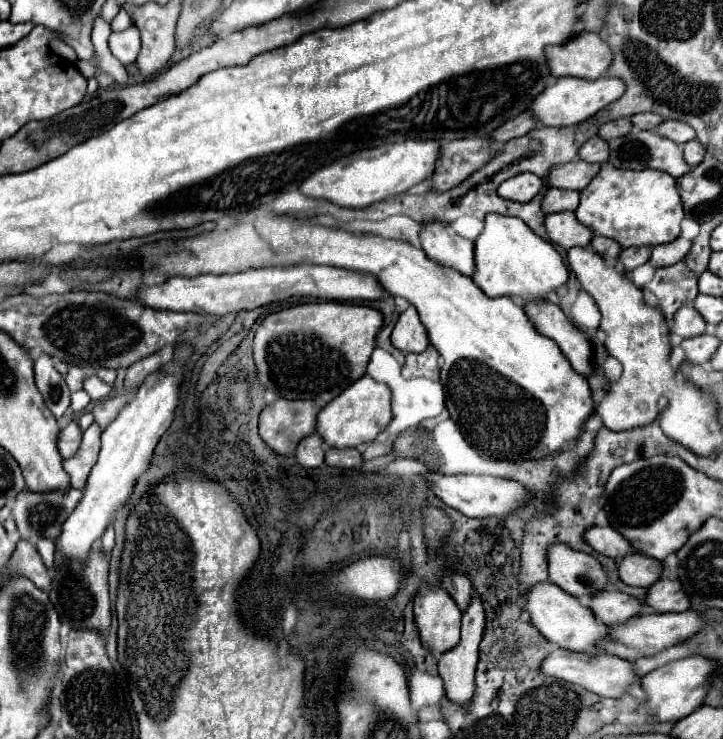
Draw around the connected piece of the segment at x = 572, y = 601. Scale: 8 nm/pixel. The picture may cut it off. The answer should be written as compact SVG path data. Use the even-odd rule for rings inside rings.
M554 583L544 585L532 585L526 593L526 613L530 617L530 623L552 643L556 643L562 649L568 651L580 651L580 653L596 653L596 643L606 637L608 629L604 623L598 623L596 617L588 607L584 607L576 597L570 593L564 593Z

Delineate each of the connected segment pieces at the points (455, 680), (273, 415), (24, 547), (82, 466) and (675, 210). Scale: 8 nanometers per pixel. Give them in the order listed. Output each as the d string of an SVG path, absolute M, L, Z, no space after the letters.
M472 595L468 611L462 613L460 643L438 659L438 673L440 673L442 681L444 681L446 695L448 695L450 701L456 701L460 705L466 705L472 699L472 695L474 695L474 671L476 671L476 663L478 663L478 645L482 641L482 633L484 633L484 607L482 607L482 599L478 595Z
M276 399L266 405L260 413L260 437L280 455L292 455L300 443L300 439L312 435L316 431L316 415L320 405L316 401L288 401Z
M28 541L18 543L18 547L10 559L10 569L12 569L12 573L26 575L40 589L46 589L50 585L50 575L40 559L40 553Z
M94 423L84 431L78 453L70 459L64 459L64 469L70 475L70 485L74 489L84 489L86 479L92 467L96 465L98 451L100 451L100 427L96 427Z
M604 163L600 167L600 173L592 179L592 183L584 191L580 191L580 205L576 209L576 217L582 225L592 229L594 235L614 239L622 249L628 249L628 247L642 247L642 245L654 247L654 245L674 241L680 235L680 221L684 219L684 211L676 189L676 179L672 179L668 173L656 169L624 171L612 167L610 163Z

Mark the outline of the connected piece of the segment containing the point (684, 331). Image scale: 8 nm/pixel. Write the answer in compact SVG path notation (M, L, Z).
M686 305L686 307L682 307L682 309L676 311L674 325L672 325L670 333L680 335L682 339L688 339L688 337L702 335L704 331L706 331L706 321L702 319L702 315L694 307Z

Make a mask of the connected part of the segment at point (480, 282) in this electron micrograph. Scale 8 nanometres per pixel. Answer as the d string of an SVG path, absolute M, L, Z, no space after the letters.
M490 213L484 217L484 231L474 241L474 259L476 267L472 281L488 297L510 295L520 297L522 301L532 301L538 297L546 299L550 291L568 281L568 269L552 243L532 233L524 221L508 215Z

